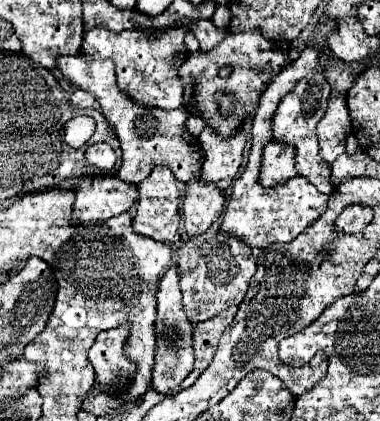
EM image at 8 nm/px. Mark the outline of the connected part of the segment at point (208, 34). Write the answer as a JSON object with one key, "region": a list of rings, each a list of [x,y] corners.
{"region":[[[193,20],[193,22],[185,22],[181,24],[189,30],[193,30],[197,34],[197,40],[200,44],[200,52],[211,52],[213,48],[217,48],[221,44],[221,40],[225,38],[225,32],[215,28],[211,20]]]}

